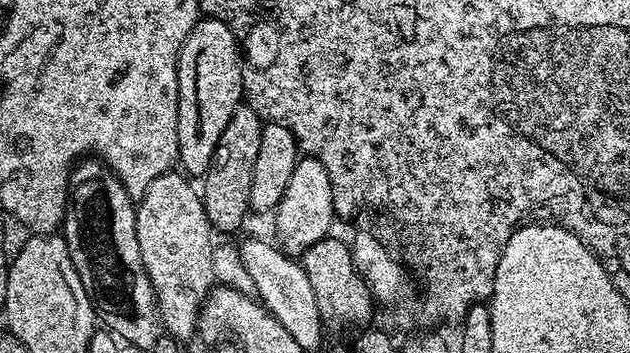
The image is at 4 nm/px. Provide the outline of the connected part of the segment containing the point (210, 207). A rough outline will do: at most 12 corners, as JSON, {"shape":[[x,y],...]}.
{"shape":[[237,106],[200,193],[211,231],[251,213],[263,118]]}

